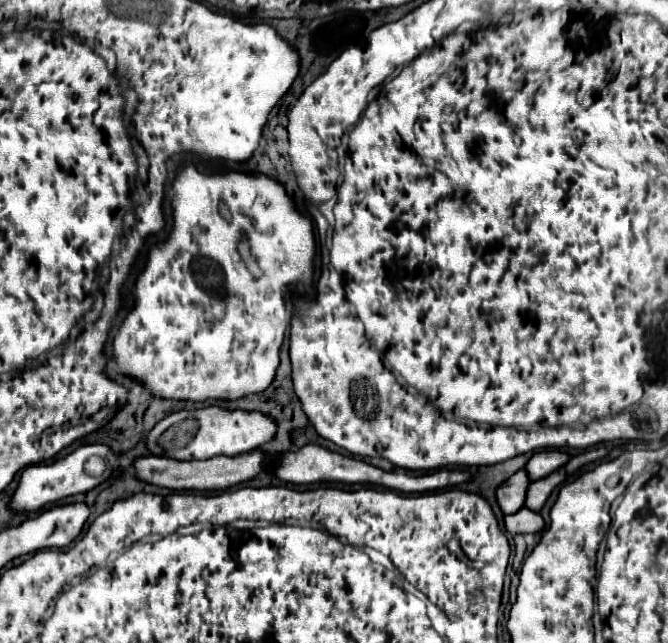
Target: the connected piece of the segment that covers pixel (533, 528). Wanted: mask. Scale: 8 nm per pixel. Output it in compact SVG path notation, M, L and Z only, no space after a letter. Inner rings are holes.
M522 507L518 513L504 517L504 527L508 533L536 533L544 527L544 521L538 513Z

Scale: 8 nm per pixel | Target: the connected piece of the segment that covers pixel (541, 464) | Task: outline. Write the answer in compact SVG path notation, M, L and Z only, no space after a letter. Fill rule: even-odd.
M540 451L536 455L532 455L532 459L526 463L524 471L528 473L530 481L542 479L550 473L554 473L558 467L562 467L570 457L562 451Z

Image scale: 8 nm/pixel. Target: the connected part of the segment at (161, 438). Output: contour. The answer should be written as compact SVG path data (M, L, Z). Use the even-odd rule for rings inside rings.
M220 407L178 411L158 421L152 431L146 435L146 447L152 455L170 457L176 461L194 461L194 459L212 459L216 455L240 455L256 449L258 445L270 441L276 433L276 423L258 413L246 411L226 411Z

